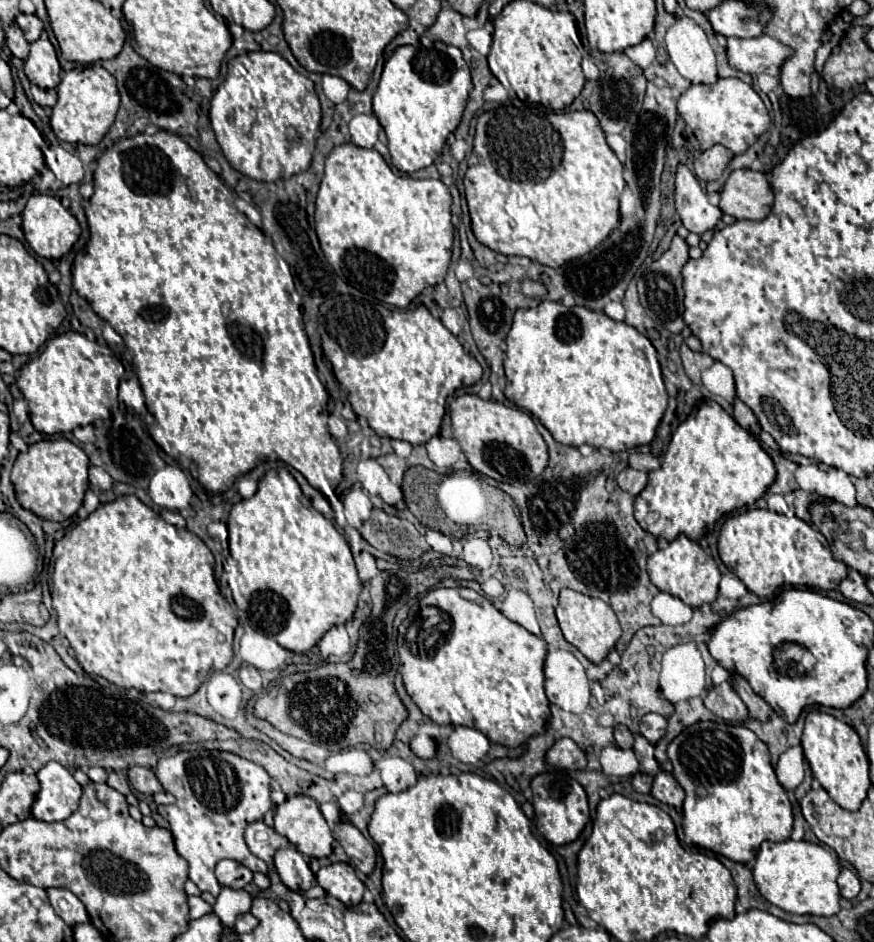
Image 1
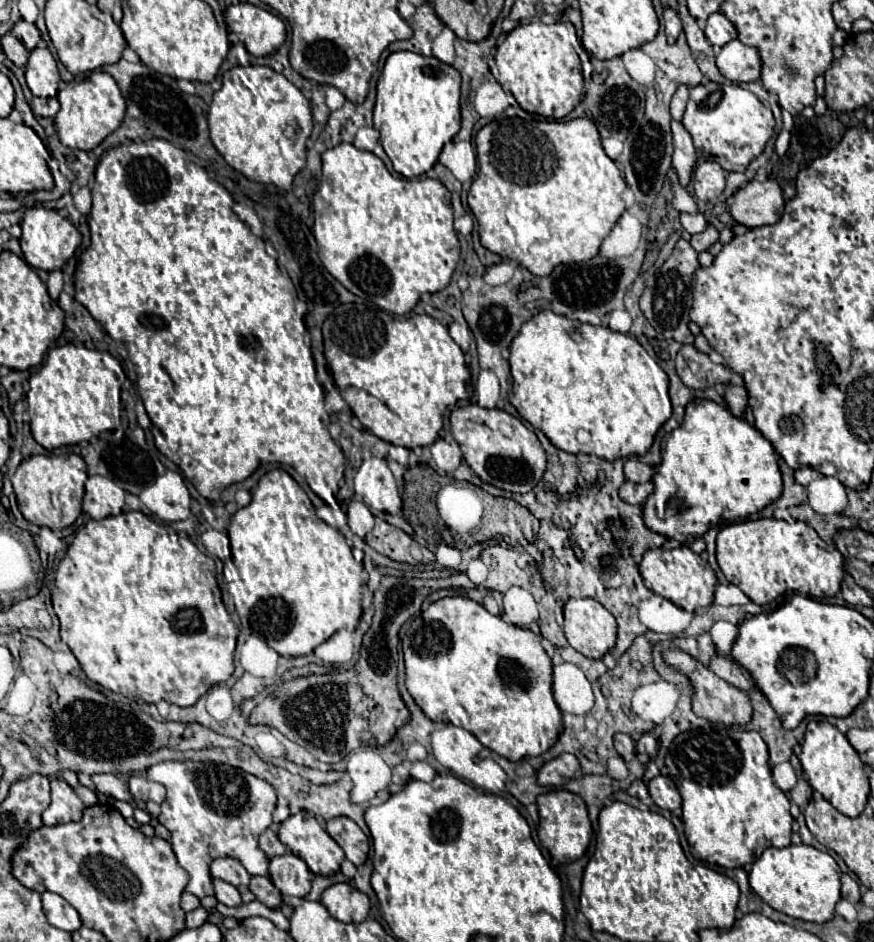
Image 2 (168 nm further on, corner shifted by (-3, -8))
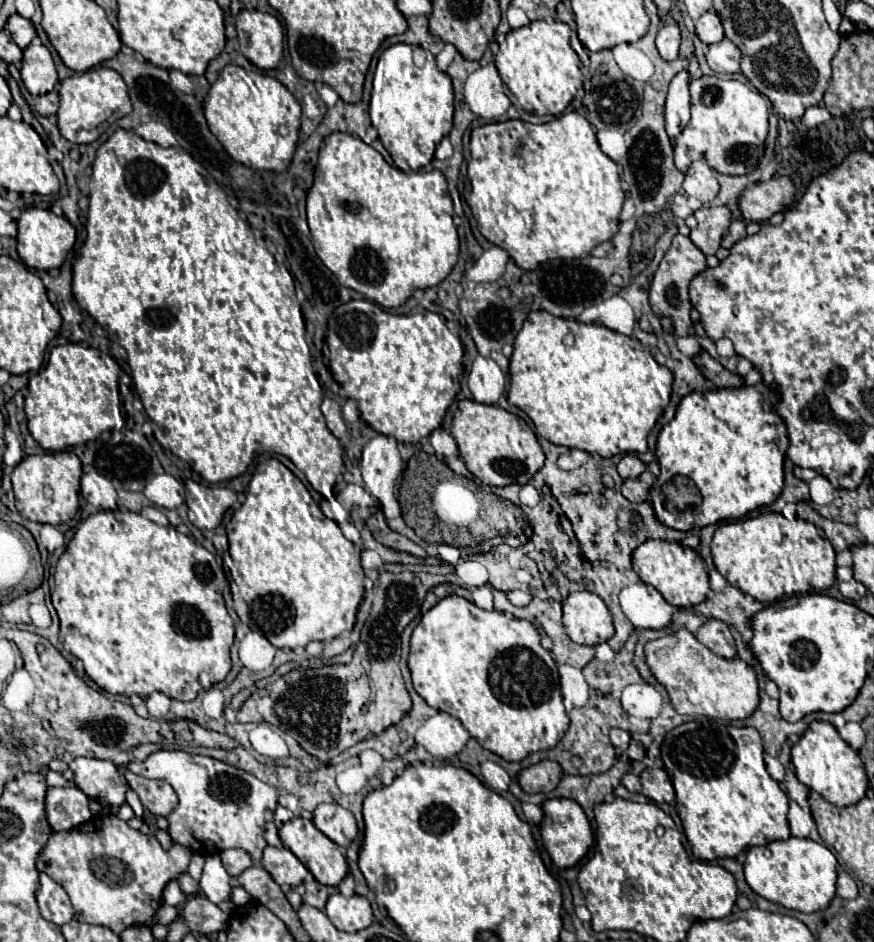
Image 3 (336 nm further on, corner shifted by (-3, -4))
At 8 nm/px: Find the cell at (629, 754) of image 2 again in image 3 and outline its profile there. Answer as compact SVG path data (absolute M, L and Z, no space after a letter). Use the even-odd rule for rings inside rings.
M611 729L609 737L611 737L611 743L613 743L615 747L619 747L619 749L627 751L629 741L631 741L631 737L629 737L629 733L627 733L627 731L623 731L623 729Z

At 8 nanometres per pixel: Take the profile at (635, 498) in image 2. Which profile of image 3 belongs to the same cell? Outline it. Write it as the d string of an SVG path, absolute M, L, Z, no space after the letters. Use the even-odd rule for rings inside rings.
M645 471L645 473L641 473L637 479L627 479L627 481L623 483L621 491L623 491L623 495L625 495L629 501L633 501L633 503L643 503L643 501L649 499L649 489L651 489L653 481L655 481L653 473Z

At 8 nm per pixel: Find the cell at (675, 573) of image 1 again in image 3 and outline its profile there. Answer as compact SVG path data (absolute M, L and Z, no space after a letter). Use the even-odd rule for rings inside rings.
M647 539L633 551L633 571L641 577L643 583L653 585L673 607L695 607L697 603L705 601L711 593L703 559L695 549L689 549L681 543Z

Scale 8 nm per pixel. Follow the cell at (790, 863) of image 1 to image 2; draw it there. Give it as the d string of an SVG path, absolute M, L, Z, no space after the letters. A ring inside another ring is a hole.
M803 843L783 849L769 847L753 863L749 885L775 911L803 921L827 923L835 917L835 903L841 899L841 869L829 853Z

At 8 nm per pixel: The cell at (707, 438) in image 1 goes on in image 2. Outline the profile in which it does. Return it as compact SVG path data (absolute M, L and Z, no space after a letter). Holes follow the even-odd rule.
M709 399L691 401L687 405L683 423L673 433L667 435L661 465L653 475L653 485L655 491L653 495L649 495L643 509L645 525L653 533L675 539L679 543L703 537L711 527L717 527L719 523L753 515L763 507L767 507L771 501L775 501L783 491L781 471L777 465L773 445L745 419L733 417L729 409Z

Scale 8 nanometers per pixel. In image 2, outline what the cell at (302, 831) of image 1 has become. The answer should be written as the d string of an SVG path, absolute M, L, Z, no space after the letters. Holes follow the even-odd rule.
M307 811L287 817L279 825L279 839L291 849L293 855L301 857L313 873L333 875L345 859L343 849Z

